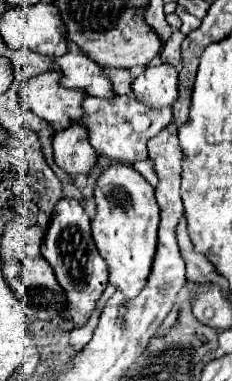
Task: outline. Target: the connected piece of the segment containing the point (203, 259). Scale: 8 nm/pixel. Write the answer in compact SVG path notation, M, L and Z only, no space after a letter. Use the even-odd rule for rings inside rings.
M182 219L178 223L178 245L180 245L180 253L182 253L184 261L186 261L186 279L196 281L198 285L212 279L214 265L208 261L206 255L194 251L194 243L192 243L192 239L188 235L186 219Z

